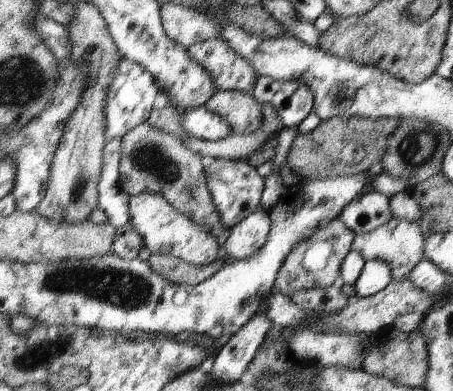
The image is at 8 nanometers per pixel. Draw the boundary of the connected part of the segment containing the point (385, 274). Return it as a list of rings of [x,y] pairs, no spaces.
[[[379,259],[368,260],[354,284],[356,295],[359,298],[373,297],[374,294],[381,293],[392,278],[393,271],[386,262]]]

